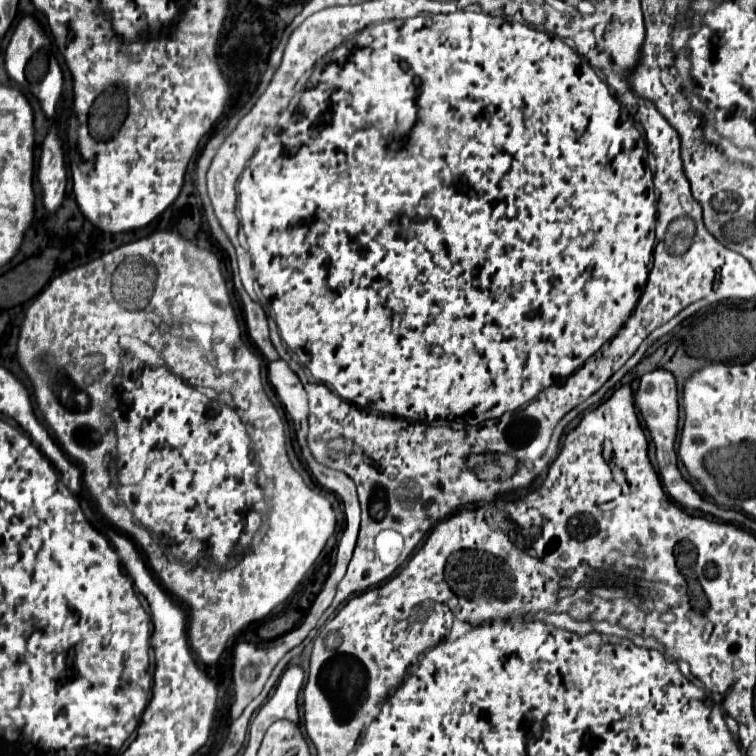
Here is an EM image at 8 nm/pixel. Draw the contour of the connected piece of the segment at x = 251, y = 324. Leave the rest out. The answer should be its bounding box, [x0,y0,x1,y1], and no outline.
[239,290,279,362]

